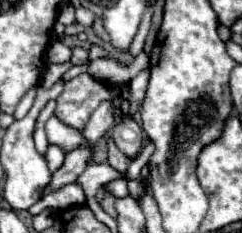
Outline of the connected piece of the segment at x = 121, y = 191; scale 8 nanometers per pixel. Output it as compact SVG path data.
M115 179L115 181L109 181L105 185L105 191L109 195L115 195L115 197L127 197L129 191L127 191L127 183L123 179Z

